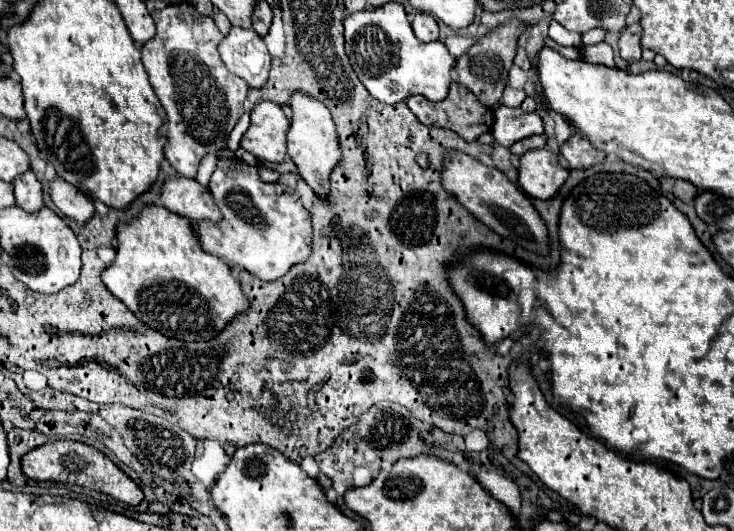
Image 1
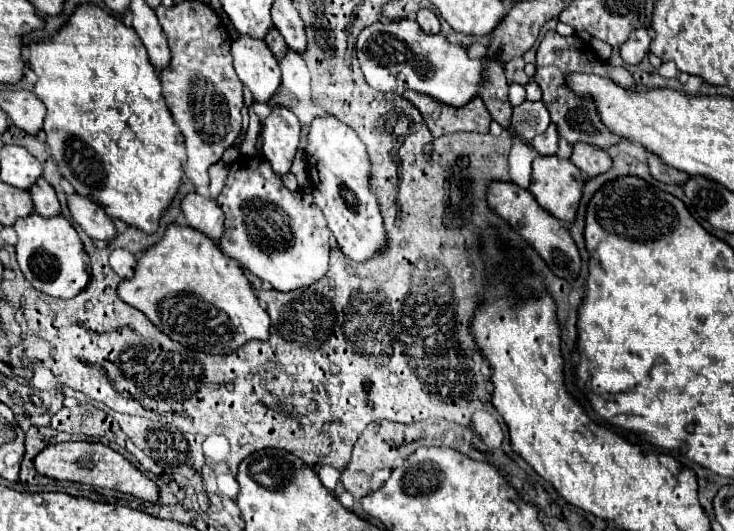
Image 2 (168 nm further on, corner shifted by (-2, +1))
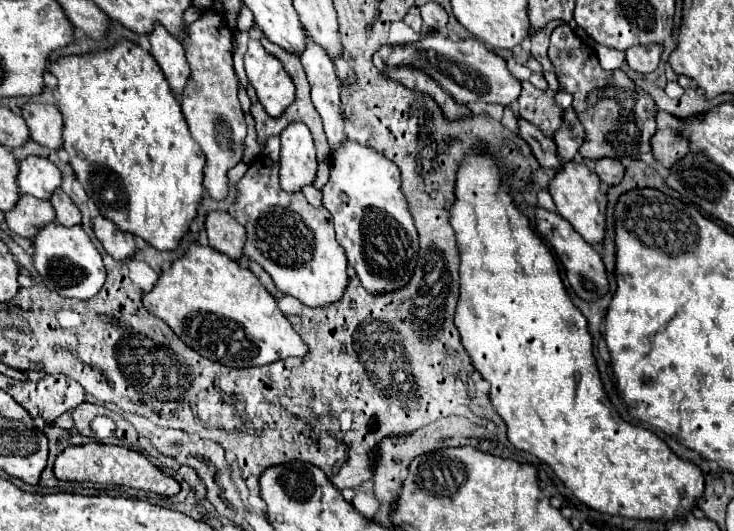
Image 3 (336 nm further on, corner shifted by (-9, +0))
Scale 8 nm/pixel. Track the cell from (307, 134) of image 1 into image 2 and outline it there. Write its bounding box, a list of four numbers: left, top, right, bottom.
[304,115,386,261]

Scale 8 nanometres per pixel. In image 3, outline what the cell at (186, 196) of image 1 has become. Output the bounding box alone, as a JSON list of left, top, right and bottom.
[205,212,245,262]

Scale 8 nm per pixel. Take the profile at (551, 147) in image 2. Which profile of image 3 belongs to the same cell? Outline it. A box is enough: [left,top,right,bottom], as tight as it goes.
[555,107,585,162]

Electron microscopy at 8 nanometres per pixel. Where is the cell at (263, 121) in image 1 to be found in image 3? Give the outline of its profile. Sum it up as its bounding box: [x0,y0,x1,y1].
[281,122,315,192]

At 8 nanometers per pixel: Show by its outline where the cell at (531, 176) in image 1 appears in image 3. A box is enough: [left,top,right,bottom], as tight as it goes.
[549,162,607,244]

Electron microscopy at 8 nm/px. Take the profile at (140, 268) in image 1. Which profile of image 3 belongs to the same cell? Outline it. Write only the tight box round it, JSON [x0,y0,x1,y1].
[143,244,309,368]

